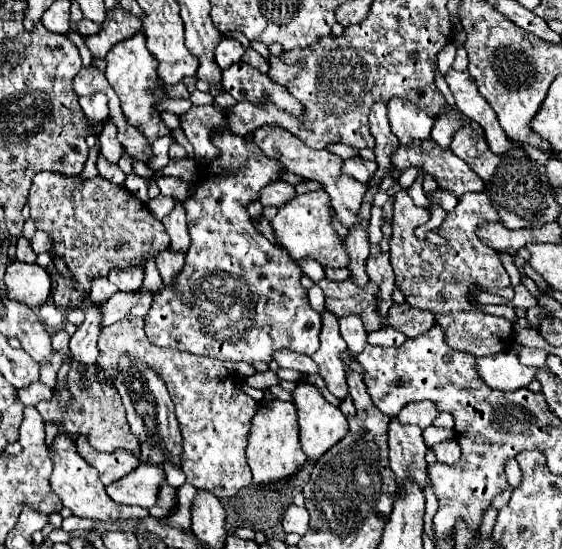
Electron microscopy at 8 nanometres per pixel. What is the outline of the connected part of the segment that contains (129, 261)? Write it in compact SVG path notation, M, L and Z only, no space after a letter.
M41 171L33 177L27 203L37 231L45 231L53 239L51 259L63 259L69 269L69 279L59 271L51 275L55 283L53 303L63 311L81 307L93 279L107 277L113 269L145 265L147 257L157 257L169 249L169 235L163 223L151 215L149 207L125 187L113 185L103 177L83 181L57 175L55 171Z

